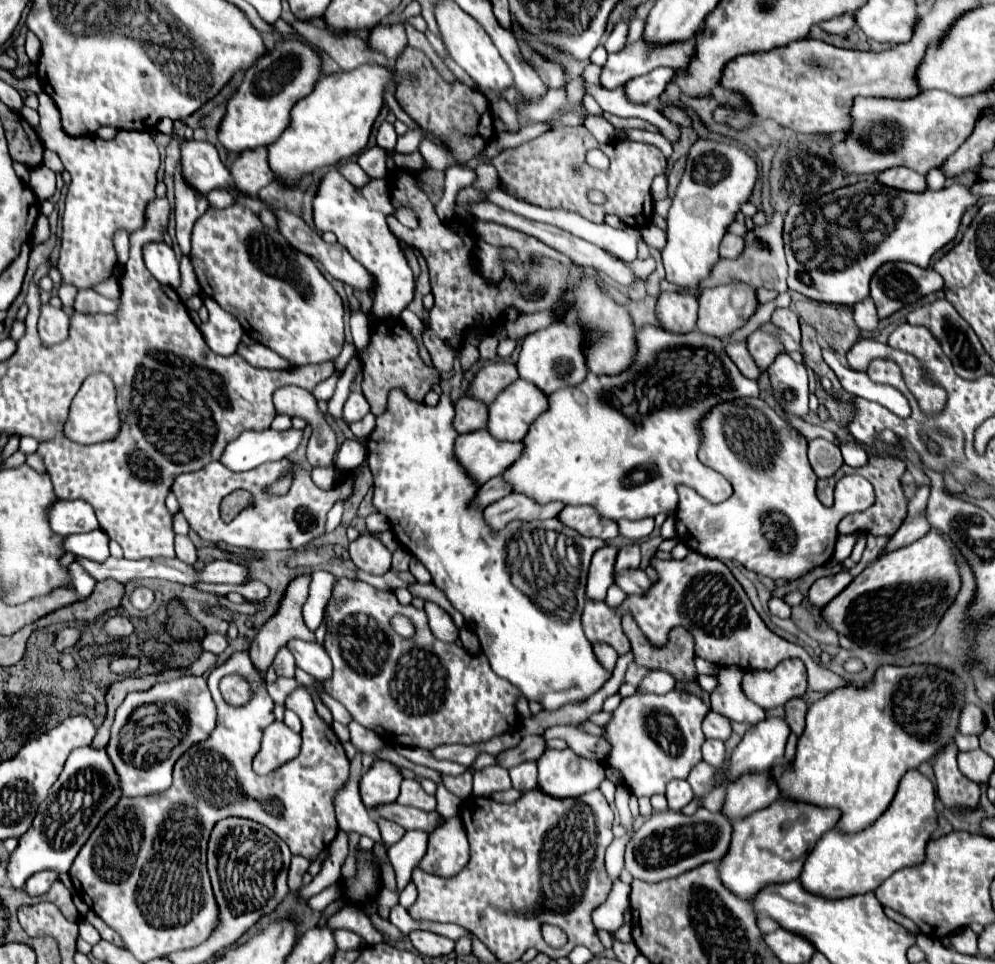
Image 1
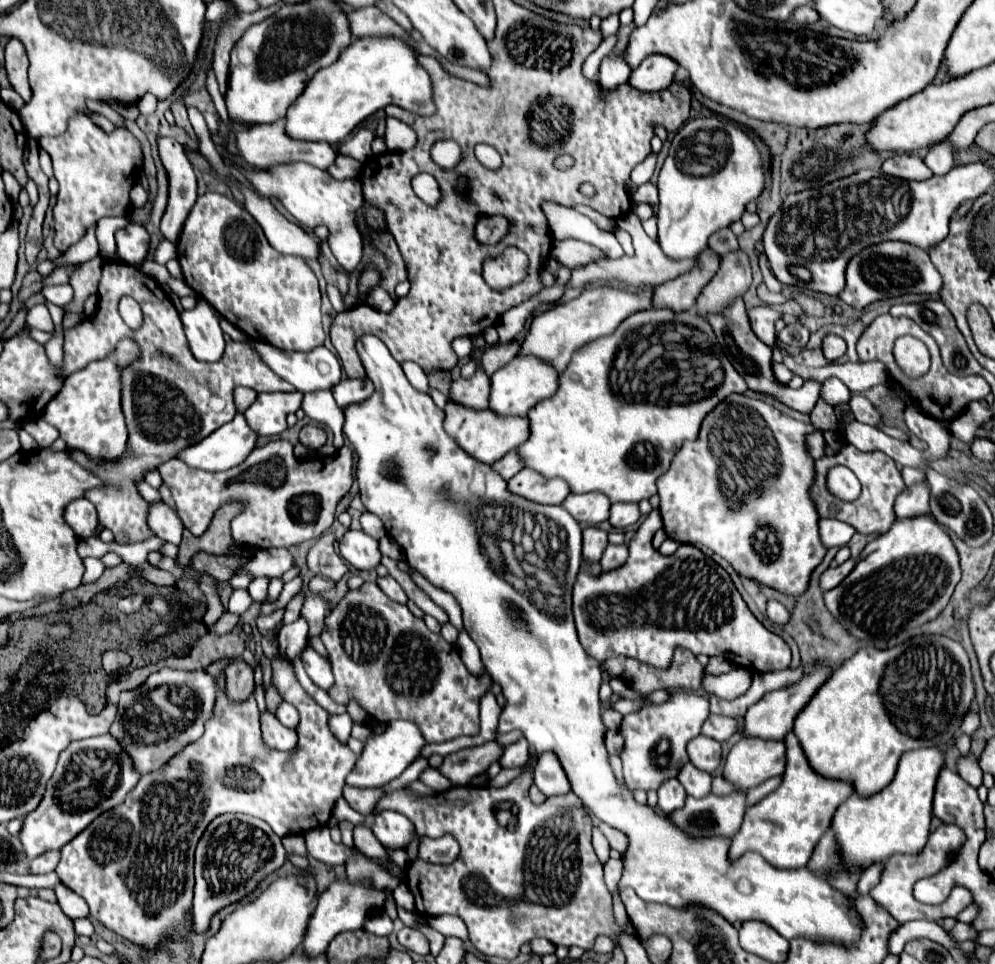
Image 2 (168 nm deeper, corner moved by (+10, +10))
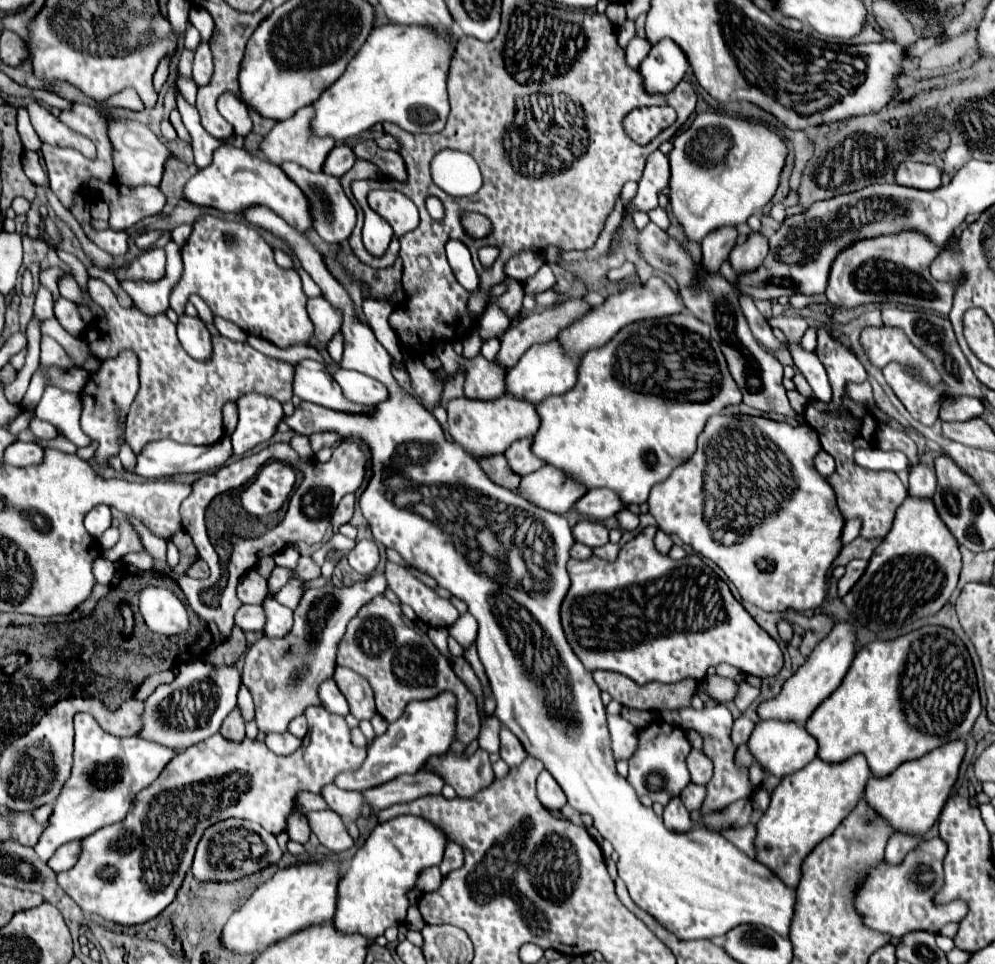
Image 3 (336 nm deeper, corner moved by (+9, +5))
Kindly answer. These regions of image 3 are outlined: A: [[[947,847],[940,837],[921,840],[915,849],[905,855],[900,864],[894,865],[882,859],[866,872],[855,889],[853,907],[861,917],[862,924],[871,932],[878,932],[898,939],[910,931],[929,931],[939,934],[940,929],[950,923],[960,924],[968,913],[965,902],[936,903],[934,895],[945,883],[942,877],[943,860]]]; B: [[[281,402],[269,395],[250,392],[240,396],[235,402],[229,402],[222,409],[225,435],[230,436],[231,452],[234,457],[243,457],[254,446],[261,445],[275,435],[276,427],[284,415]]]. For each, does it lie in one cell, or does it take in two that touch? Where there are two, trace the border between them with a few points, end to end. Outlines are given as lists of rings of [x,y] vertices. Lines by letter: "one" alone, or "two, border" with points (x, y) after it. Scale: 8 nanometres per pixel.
A: one
B: two, border (235, 401), (237, 423), (231, 435)

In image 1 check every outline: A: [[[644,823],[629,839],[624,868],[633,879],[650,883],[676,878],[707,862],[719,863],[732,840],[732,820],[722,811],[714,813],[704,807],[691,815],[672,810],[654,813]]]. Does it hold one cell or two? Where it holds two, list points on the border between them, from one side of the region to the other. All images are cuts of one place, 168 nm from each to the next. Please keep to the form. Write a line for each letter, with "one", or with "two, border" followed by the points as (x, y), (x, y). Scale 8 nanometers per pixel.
A: one

